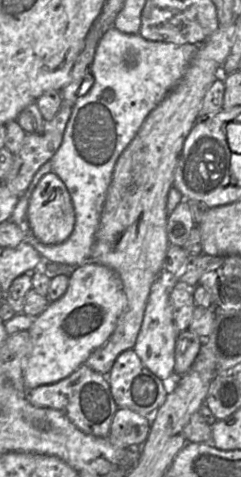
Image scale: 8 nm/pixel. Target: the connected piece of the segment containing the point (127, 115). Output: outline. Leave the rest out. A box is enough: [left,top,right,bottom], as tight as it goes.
[24,27,198,278]

